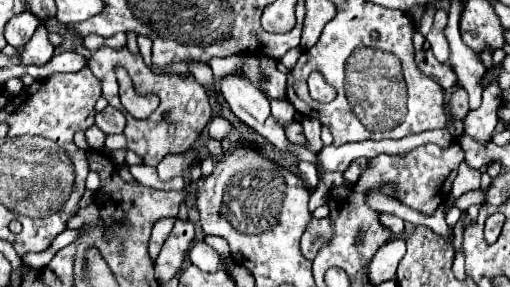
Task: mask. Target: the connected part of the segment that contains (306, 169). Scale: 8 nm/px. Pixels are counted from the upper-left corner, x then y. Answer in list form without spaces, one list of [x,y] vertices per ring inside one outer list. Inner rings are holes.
[[[300,161],[298,169],[300,169],[300,175],[310,183],[310,189],[314,189],[318,183],[318,169],[308,161]]]

